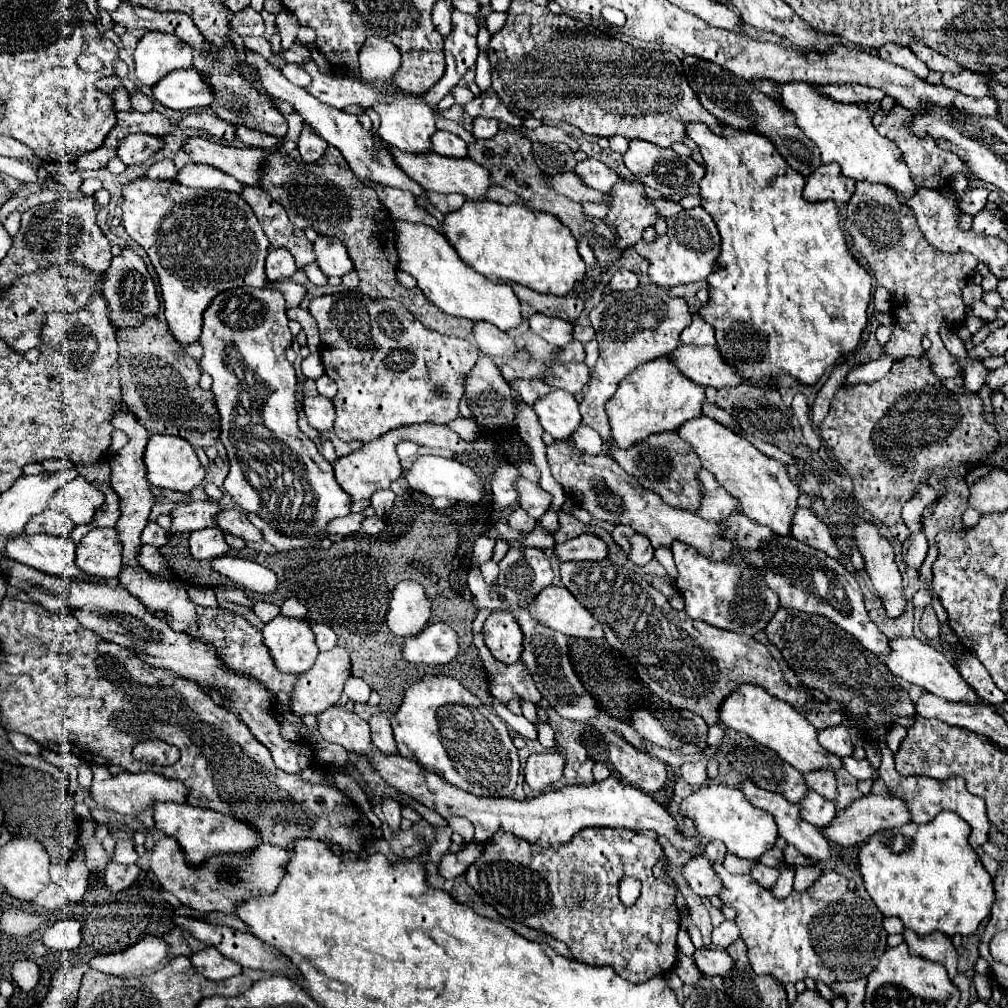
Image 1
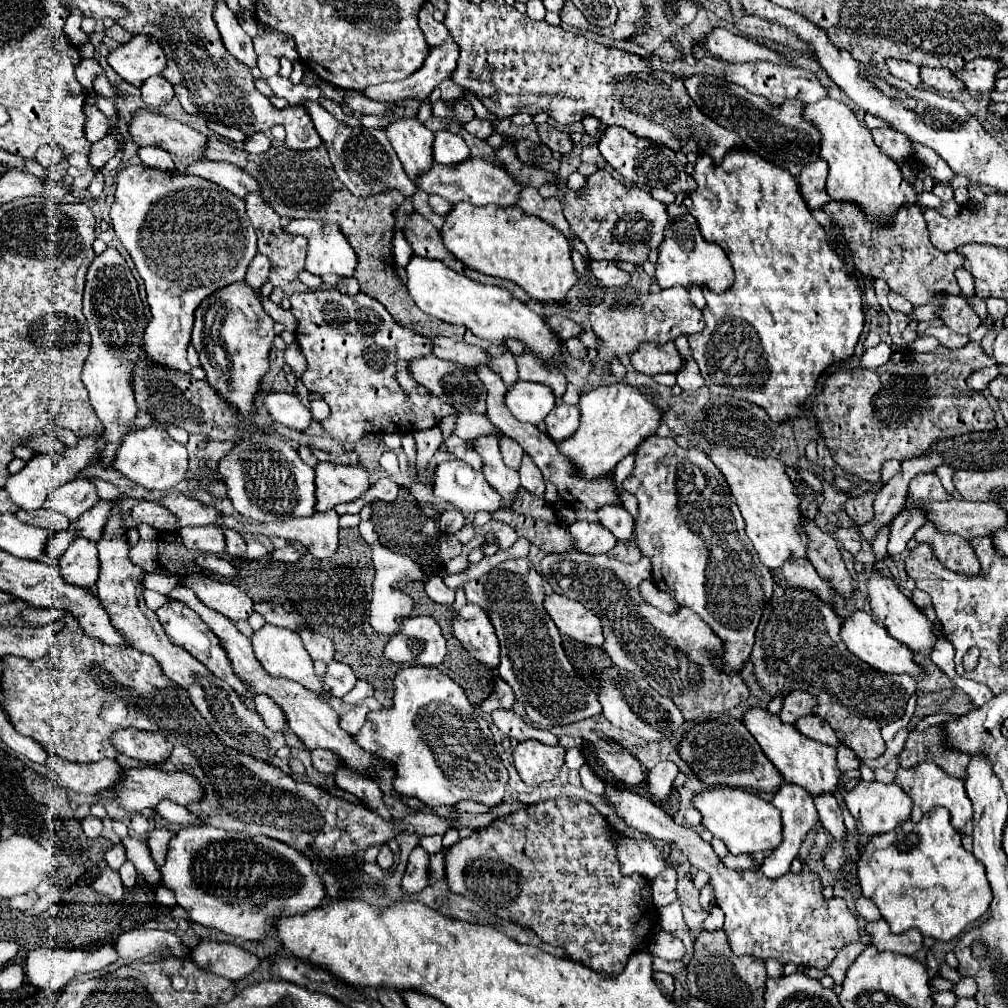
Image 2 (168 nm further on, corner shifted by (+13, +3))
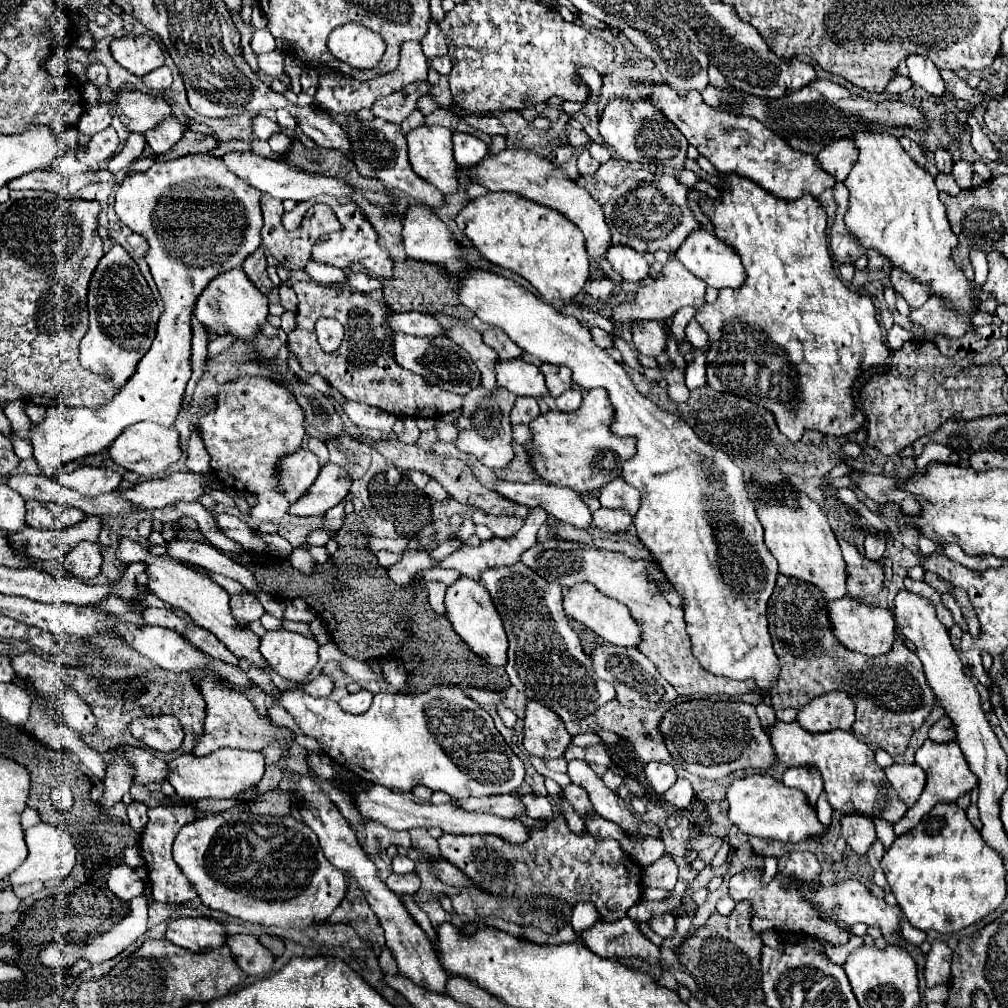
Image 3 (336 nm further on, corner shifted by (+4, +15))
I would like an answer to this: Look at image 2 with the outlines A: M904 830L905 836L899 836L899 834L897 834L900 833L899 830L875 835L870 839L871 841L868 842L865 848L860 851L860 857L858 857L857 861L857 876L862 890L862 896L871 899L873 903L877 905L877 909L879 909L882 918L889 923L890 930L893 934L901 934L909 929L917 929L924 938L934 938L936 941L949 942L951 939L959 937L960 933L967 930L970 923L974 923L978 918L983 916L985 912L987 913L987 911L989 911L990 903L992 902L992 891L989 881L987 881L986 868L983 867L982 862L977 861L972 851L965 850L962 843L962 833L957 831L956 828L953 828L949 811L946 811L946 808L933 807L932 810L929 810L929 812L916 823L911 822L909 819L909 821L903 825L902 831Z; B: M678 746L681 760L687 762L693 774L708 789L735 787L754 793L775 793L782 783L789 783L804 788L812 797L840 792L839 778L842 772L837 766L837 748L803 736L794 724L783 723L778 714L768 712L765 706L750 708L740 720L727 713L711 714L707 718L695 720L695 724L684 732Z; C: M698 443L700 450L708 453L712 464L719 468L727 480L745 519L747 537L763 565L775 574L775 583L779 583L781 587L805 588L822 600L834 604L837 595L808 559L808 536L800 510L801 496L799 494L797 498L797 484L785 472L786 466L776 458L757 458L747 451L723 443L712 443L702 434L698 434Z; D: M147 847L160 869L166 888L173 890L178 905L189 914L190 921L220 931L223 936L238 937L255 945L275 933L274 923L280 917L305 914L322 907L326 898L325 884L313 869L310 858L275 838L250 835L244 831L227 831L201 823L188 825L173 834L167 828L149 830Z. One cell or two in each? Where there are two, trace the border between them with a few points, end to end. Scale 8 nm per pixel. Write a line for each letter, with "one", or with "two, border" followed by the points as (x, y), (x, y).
A: one
B: two, border (742, 719), (744, 726), (784, 782)
C: two, border (807, 559), (804, 557), (787, 559), (774, 573)
D: two, border (174, 834), (168, 841), (165, 861), (160, 869)

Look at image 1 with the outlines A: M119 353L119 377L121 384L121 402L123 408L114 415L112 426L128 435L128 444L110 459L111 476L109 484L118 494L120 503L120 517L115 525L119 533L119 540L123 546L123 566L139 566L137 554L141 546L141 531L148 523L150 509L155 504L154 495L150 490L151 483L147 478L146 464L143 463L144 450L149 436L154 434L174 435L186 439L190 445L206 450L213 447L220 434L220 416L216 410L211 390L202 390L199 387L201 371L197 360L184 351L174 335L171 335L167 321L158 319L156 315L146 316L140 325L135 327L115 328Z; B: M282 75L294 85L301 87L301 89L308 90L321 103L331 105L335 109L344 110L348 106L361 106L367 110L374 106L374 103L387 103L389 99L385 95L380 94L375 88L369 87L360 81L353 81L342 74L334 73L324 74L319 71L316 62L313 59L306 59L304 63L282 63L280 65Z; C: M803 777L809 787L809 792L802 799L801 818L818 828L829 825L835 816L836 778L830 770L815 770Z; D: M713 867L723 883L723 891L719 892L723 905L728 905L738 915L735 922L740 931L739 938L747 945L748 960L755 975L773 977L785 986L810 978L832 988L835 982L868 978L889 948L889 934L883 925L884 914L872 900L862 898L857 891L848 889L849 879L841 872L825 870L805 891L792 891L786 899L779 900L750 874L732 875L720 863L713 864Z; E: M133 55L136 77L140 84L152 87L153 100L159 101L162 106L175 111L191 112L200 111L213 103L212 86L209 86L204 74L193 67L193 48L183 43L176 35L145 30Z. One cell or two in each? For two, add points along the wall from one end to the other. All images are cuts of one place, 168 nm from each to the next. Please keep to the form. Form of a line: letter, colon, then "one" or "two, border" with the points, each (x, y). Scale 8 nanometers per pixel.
A: two, border (124, 407), (143, 426), (149, 435)
B: two, border (298, 66), (309, 74), (310, 84), (307, 89)
C: two, border (809, 790), (816, 790), (826, 799), (834, 802)
D: one
E: two, border (192, 67), (170, 70), (151, 86)

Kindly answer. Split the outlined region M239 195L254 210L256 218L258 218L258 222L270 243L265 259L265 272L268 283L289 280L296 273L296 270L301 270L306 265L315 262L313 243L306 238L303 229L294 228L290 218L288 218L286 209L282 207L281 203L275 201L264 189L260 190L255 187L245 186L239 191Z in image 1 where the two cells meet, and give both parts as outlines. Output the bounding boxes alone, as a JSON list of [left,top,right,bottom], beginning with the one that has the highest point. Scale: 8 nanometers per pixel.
[[239,186,315,270],[265,247,298,282]]

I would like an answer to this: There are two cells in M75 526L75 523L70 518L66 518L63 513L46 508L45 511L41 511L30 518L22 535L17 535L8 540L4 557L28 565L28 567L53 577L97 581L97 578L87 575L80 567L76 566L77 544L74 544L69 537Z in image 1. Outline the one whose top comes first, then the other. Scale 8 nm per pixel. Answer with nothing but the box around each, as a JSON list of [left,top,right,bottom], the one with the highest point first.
[[25,508,75,537],[4,535,97,581]]

